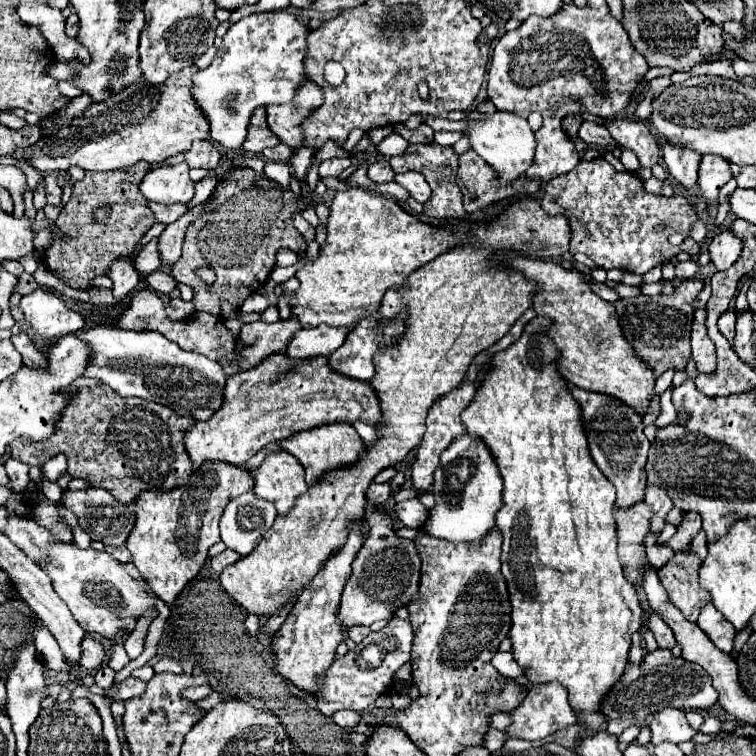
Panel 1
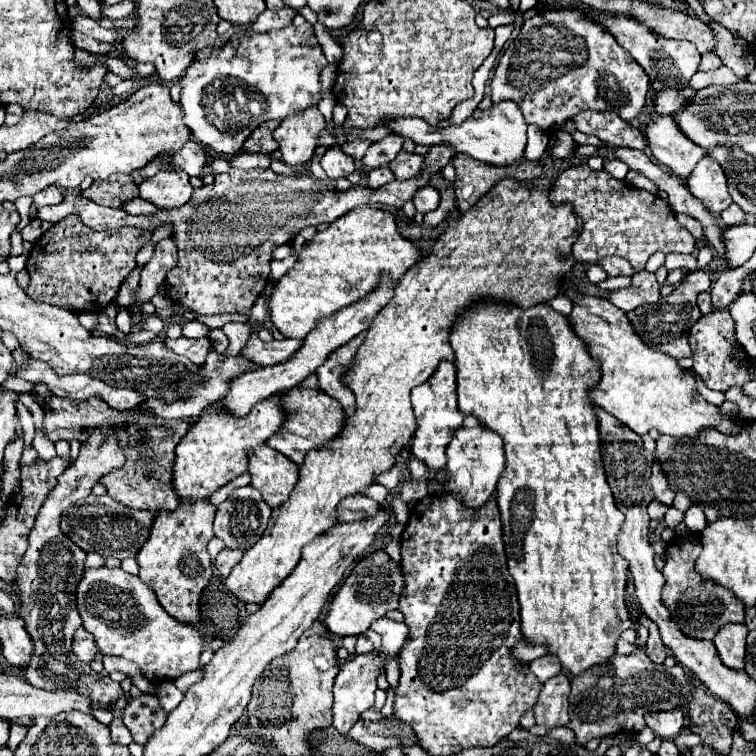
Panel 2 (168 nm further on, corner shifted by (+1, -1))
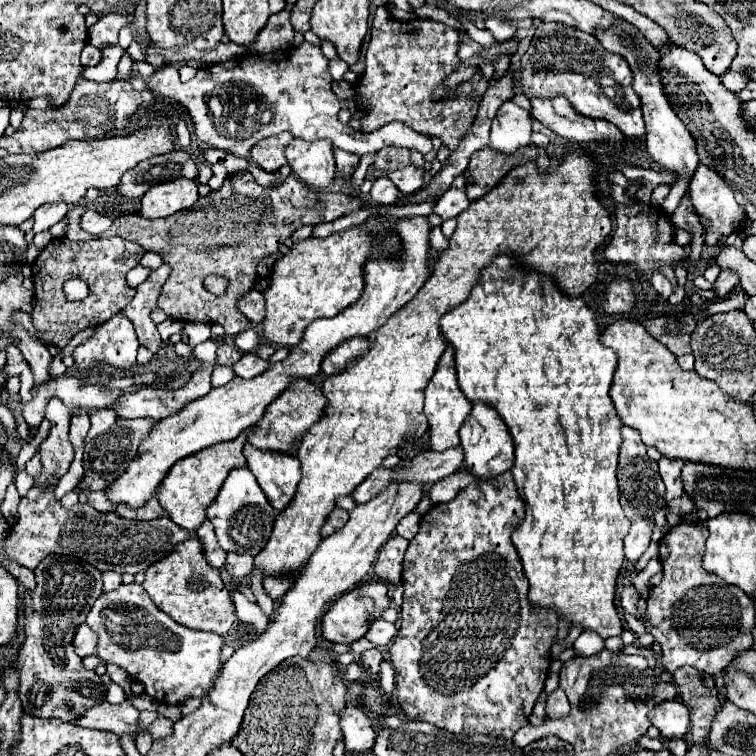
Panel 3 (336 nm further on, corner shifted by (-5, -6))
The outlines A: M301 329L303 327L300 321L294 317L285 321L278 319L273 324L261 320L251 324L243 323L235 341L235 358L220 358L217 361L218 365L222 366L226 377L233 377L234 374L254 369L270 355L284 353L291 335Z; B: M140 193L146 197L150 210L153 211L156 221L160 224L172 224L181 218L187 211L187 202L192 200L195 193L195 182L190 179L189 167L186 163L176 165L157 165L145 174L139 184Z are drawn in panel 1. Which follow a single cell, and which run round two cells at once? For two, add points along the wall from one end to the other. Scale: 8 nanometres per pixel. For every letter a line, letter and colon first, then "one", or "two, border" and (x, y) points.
A: one
B: two, border (149, 201), (161, 204), (186, 203)

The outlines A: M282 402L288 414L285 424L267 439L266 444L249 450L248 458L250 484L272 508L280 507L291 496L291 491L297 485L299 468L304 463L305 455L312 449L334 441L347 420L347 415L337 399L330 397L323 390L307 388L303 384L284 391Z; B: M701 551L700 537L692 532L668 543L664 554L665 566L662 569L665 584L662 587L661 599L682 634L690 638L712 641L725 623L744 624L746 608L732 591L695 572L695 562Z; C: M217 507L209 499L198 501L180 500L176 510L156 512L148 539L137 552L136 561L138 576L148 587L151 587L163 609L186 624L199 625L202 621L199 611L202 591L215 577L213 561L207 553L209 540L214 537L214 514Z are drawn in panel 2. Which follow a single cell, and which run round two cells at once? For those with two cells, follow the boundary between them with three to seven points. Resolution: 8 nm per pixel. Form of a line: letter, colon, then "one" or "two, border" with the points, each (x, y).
A: two, border (265, 444), (278, 450), (299, 466)
B: one
C: one

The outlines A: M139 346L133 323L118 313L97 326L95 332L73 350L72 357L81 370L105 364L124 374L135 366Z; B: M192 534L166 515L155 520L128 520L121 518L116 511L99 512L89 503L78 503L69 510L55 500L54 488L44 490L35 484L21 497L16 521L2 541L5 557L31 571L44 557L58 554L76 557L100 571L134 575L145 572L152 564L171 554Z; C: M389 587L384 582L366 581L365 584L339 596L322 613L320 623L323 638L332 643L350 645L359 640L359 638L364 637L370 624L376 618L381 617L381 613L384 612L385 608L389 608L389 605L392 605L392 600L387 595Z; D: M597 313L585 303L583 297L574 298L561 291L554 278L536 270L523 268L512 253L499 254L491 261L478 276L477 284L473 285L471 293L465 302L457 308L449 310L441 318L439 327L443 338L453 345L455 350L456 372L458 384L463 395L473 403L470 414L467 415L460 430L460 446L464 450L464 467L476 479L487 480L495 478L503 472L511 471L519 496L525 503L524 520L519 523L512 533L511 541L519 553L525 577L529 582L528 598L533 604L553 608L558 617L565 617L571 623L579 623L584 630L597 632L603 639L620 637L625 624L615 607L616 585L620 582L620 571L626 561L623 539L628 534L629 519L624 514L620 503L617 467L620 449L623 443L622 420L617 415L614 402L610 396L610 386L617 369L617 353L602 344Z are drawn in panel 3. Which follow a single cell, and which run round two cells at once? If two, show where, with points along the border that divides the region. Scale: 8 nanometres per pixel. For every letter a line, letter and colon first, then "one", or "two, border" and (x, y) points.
A: one
B: one
C: one
D: two, border (473, 403), (476, 400), (486, 402), (501, 416), (513, 443), (514, 463), (510, 470)

